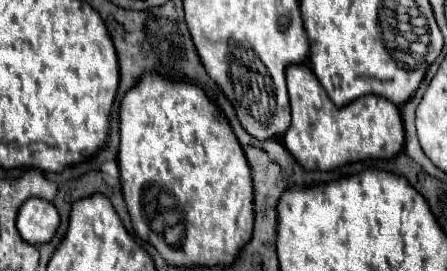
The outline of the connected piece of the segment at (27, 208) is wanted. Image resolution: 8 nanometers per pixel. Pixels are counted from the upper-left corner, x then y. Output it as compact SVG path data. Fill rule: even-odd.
M31 198L23 204L17 216L17 228L23 240L29 244L49 242L59 226L59 214L55 206L43 198Z

